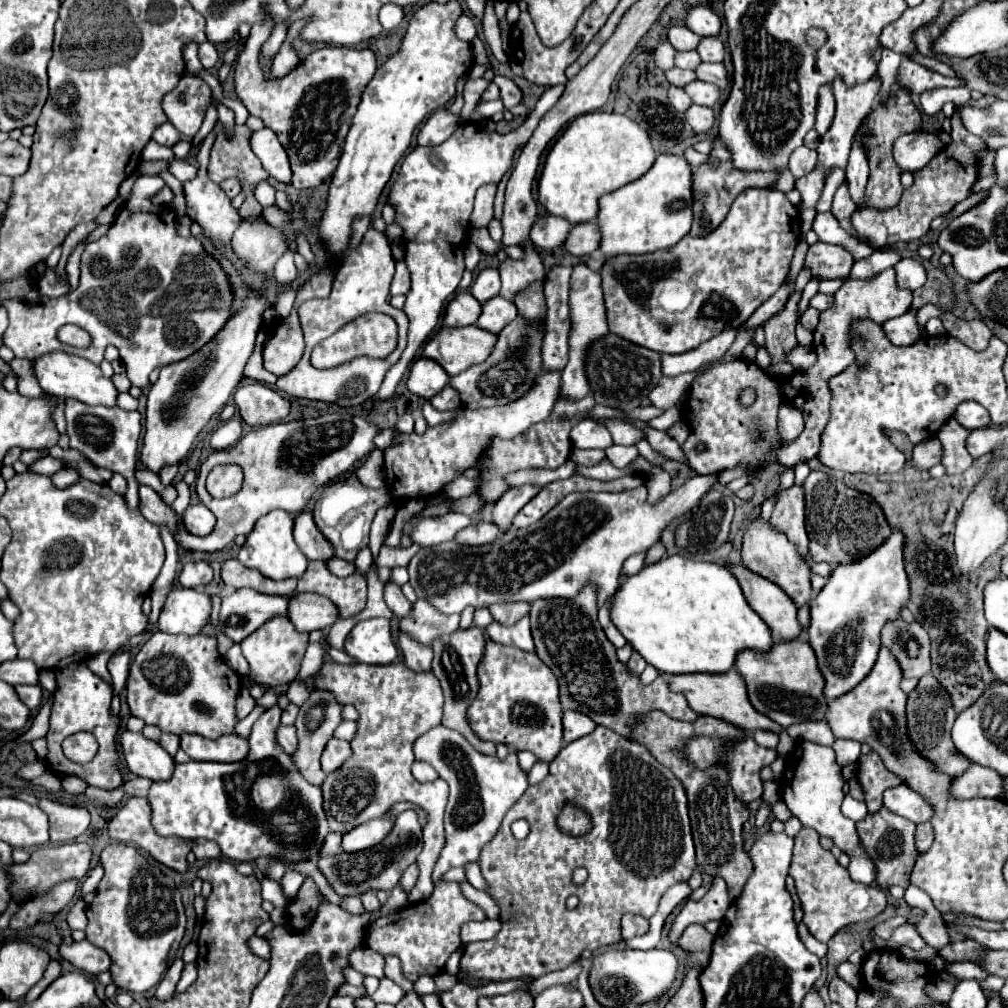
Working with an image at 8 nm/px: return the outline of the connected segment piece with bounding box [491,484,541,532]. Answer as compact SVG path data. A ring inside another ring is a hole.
M523 484L523 486L515 486L511 490L507 490L507 494L503 494L503 498L499 498L499 502L495 502L493 510L491 510L491 522L497 524L503 532L511 526L515 514L539 492L541 488L535 484Z

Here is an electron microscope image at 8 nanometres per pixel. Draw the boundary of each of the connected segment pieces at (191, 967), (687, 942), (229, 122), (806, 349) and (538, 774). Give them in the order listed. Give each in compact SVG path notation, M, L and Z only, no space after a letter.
M185 964L185 970L183 970L183 974L181 974L181 980L179 980L179 984L177 984L177 990L189 988L195 980L197 980L197 966L195 966L195 964Z
M703 924L689 925L678 940L686 952L708 952L712 950L715 936L705 930Z
M217 102L217 112L219 112L219 122L221 122L223 126L227 126L227 128L233 128L233 124L235 124L235 114L233 114L233 110L229 110L227 106L223 106L221 102Z
M797 346L789 354L789 362L793 364L795 370L807 370L817 362L817 354L815 354L813 346Z
M537 762L537 764L531 768L531 772L529 772L529 784L537 784L537 782L541 782L547 774L549 774L549 764L545 764L545 762Z

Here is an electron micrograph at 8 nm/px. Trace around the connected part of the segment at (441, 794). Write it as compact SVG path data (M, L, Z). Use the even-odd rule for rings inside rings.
M401 660L393 666L371 666L371 664L337 664L323 662L321 668L311 676L313 688L335 694L339 704L353 704L359 712L357 732L351 740L351 758L323 782L323 810L327 814L329 828L333 832L347 834L371 818L383 816L393 804L409 800L419 804L429 814L429 824L423 828L425 848L417 858L419 878L409 892L409 904L417 904L431 896L435 884L431 880L433 866L445 846L443 834L443 810L447 804L447 782L421 784L411 774L413 764L413 742L429 728L441 724L443 716L443 692L439 680L429 670L427 674L415 674Z

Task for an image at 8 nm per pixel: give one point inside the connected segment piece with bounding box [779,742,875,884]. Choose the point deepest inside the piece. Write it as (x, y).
(812, 788)

